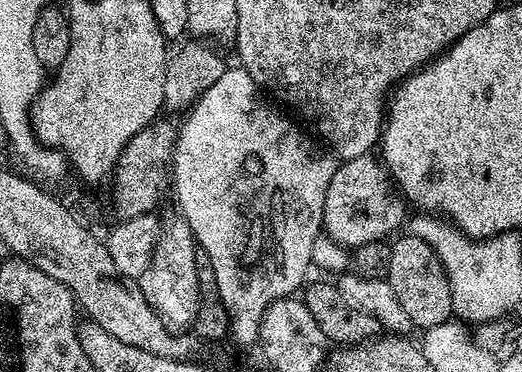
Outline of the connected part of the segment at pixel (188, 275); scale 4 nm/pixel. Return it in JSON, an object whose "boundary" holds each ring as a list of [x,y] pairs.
{"boundary":[[[179,214],[163,229],[152,252],[152,260],[148,268],[138,277],[138,283],[146,302],[158,314],[158,318],[173,330],[188,330],[196,323],[196,315],[200,309],[200,283],[196,269],[198,245],[183,217]]]}

